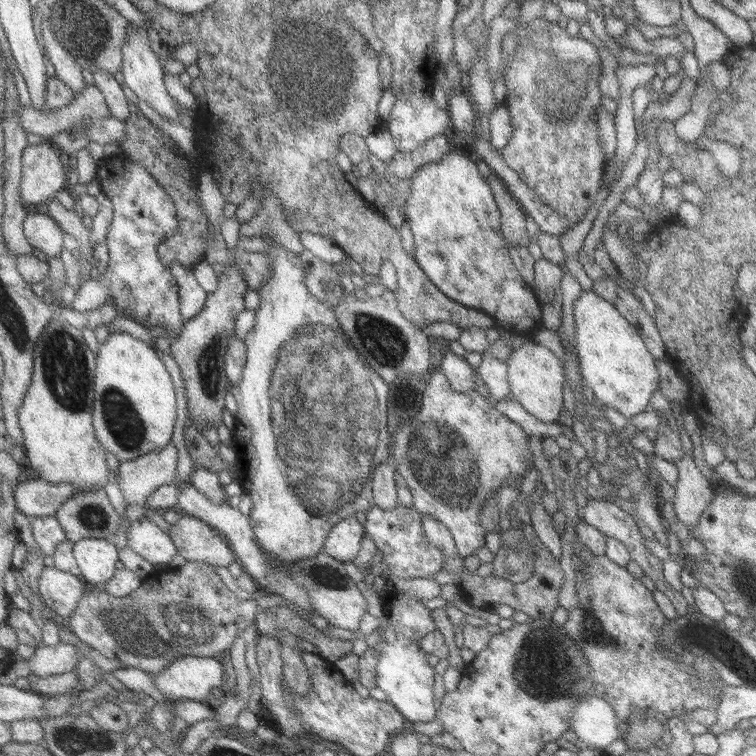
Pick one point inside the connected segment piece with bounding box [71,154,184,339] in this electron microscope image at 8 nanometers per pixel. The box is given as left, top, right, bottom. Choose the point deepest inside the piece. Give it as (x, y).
(141, 287)

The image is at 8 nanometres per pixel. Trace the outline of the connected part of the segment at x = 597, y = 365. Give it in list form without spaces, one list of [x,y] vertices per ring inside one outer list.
[[[582,290],[577,300],[573,302],[573,326],[575,326],[575,350],[577,350],[579,371],[591,392],[590,397],[601,400],[605,408],[613,409],[628,420],[635,414],[643,412],[648,406],[649,398],[657,389],[659,377],[655,369],[656,360],[645,348],[636,327],[629,324],[612,304],[590,290]]]

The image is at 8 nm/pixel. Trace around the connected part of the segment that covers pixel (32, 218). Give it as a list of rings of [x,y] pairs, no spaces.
[[[29,210],[21,228],[32,248],[41,250],[47,257],[59,256],[65,234],[49,216]]]

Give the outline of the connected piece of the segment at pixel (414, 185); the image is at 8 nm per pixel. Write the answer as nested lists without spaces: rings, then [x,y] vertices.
[[[450,151],[438,162],[421,166],[409,181],[409,196],[402,200],[405,205],[404,223],[409,226],[413,236],[413,260],[423,275],[444,296],[485,313],[501,329],[534,331],[542,328],[541,307],[509,258],[499,229],[498,209],[486,180],[479,176],[476,164]]]

